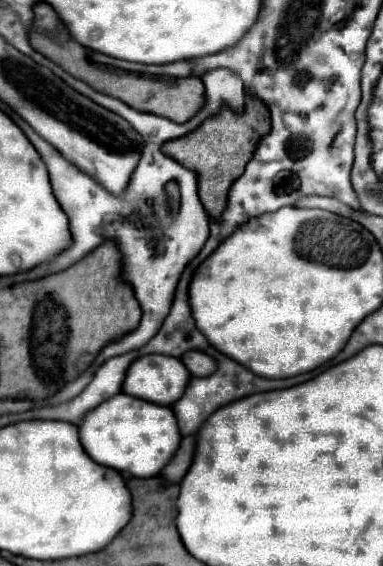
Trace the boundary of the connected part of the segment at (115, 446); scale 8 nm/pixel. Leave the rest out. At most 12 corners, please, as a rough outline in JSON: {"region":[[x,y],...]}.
{"region":[[126,393],[78,425],[96,463],[156,477],[182,439],[170,407]]}

